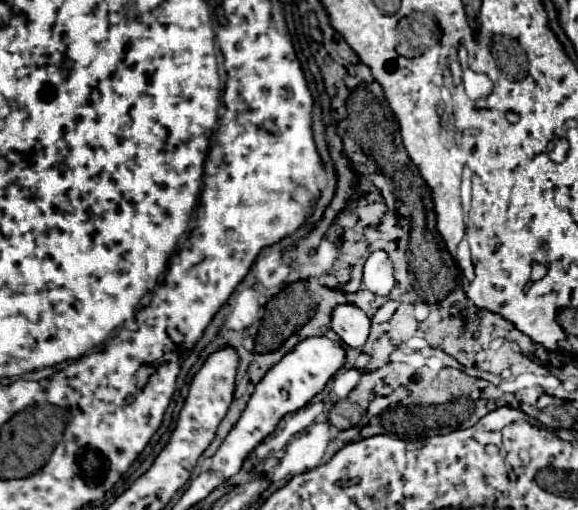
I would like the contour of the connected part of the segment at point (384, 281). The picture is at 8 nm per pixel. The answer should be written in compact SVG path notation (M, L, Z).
M376 250L368 256L366 262L382 262L382 270L378 268L366 268L364 270L364 284L374 294L390 294L394 288L394 268L384 250Z

